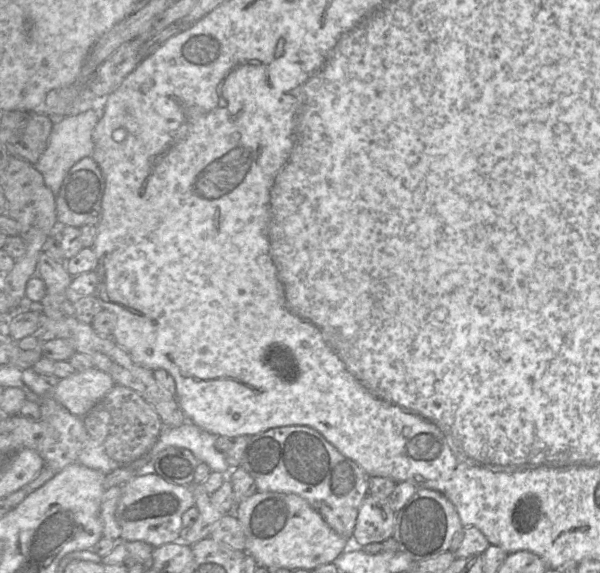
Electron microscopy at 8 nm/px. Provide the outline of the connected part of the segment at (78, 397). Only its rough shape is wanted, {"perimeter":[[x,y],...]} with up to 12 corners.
{"perimeter":[[93,367],[60,379],[54,397],[83,418],[114,385]]}

